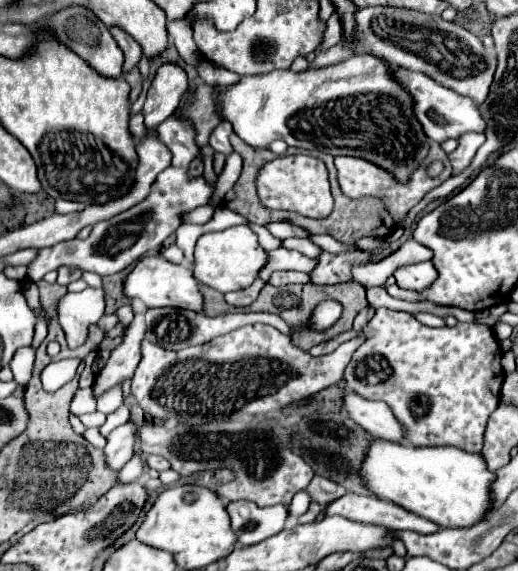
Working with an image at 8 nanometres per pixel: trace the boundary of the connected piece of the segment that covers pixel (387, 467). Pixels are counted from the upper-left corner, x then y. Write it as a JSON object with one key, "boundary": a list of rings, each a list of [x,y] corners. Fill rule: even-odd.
{"boundary":[[[379,438],[371,440],[363,464],[359,468],[359,480],[367,490],[371,490],[371,494],[375,494],[381,500],[399,504],[401,508],[421,518],[427,518],[443,528],[465,528],[477,524],[489,510],[489,486],[493,478],[495,476],[487,470],[481,454],[469,454],[451,446],[407,446]]]}

